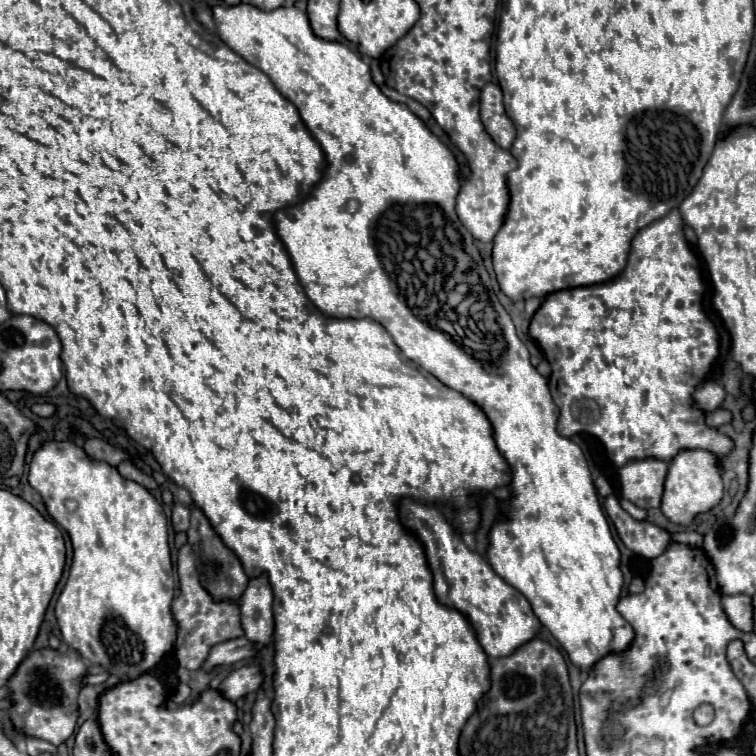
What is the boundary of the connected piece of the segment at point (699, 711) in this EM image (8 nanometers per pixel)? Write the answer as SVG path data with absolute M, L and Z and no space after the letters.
M702 704L702 706L696 708L696 712L694 712L694 720L696 720L696 724L700 724L700 726L708 724L708 722L712 720L712 716L714 716L714 708L712 708L710 704Z

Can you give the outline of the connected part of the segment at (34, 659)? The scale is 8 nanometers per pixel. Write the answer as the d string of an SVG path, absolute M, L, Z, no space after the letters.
M50 648L30 652L18 666L16 674L10 678L10 690L12 690L10 698L14 700L10 716L14 726L20 728L24 734L44 738L54 746L66 742L76 728L78 720L76 696L84 672L86 664L80 656L62 654Z

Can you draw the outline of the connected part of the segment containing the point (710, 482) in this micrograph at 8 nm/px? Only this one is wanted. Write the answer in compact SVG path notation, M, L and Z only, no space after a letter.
M694 448L694 450L680 450L668 468L666 484L664 484L664 496L662 496L662 512L666 518L670 518L676 524L690 524L692 518L700 512L706 512L714 508L724 494L722 478L720 478L720 466L716 454L710 450Z

